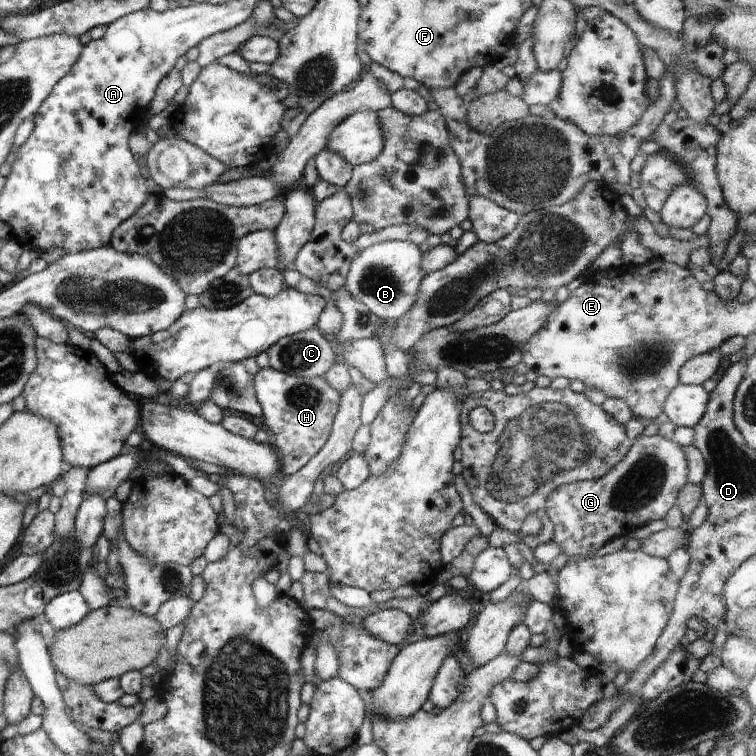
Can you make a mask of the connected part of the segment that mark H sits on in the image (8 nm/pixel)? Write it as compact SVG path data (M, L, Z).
M270 365L260 369L253 377L253 387L256 398L263 410L264 422L268 430L274 434L274 449L279 457L279 468L287 478L298 472L318 451L326 444L333 420L337 410L341 394L330 386L330 383L322 377L297 377L280 372Z

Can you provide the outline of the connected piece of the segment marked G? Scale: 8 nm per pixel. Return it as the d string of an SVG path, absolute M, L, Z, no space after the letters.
M658 433L649 437L648 435L640 435L639 437L632 440L630 450L626 453L626 456L618 463L615 467L612 467L604 476L597 478L596 480L589 481L572 481L571 483L563 484L558 488L555 488L549 495L546 501L546 510L550 520L553 524L553 541L561 548L561 552L571 556L587 556L592 557L595 552L606 544L606 542L612 540L617 536L628 536L633 530L652 522L652 520L663 519L666 516L666 512L676 504L676 499L679 490L684 486L689 480L687 460L685 452L681 449L682 446L673 440L668 440L667 438L662 438Z

